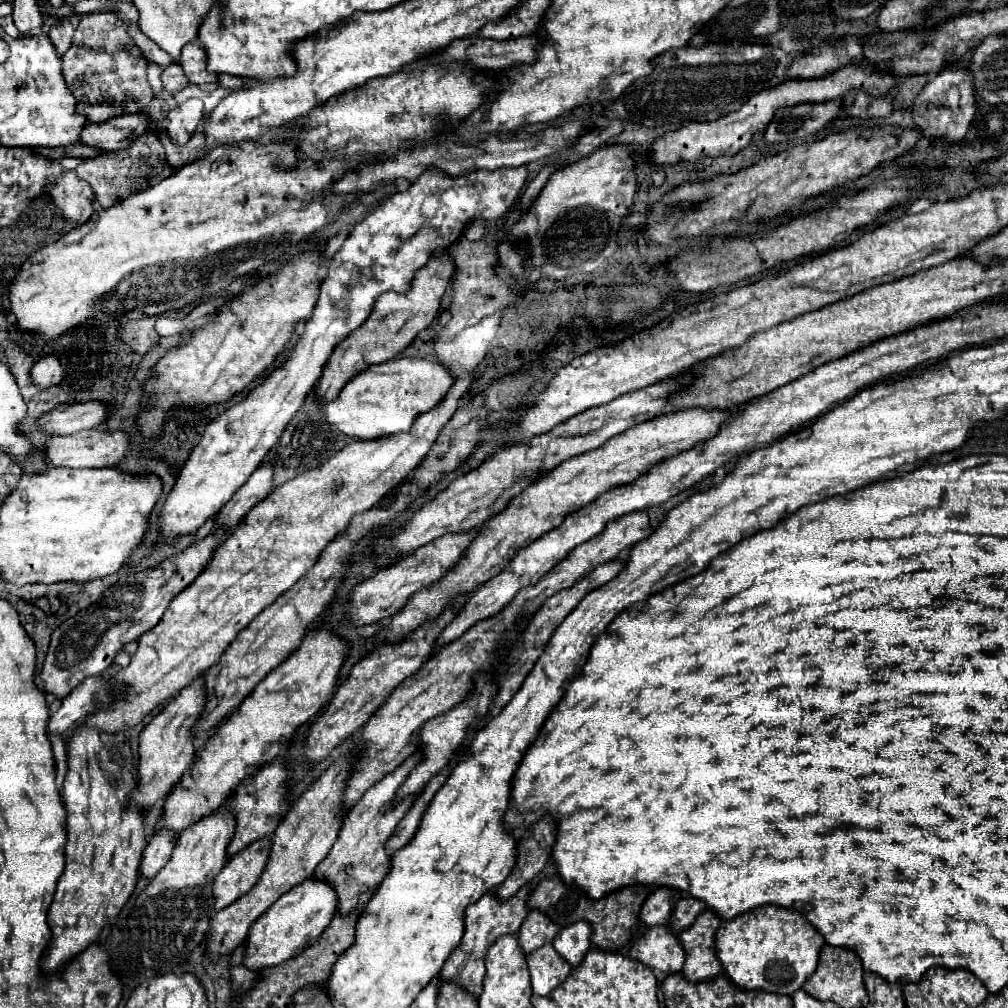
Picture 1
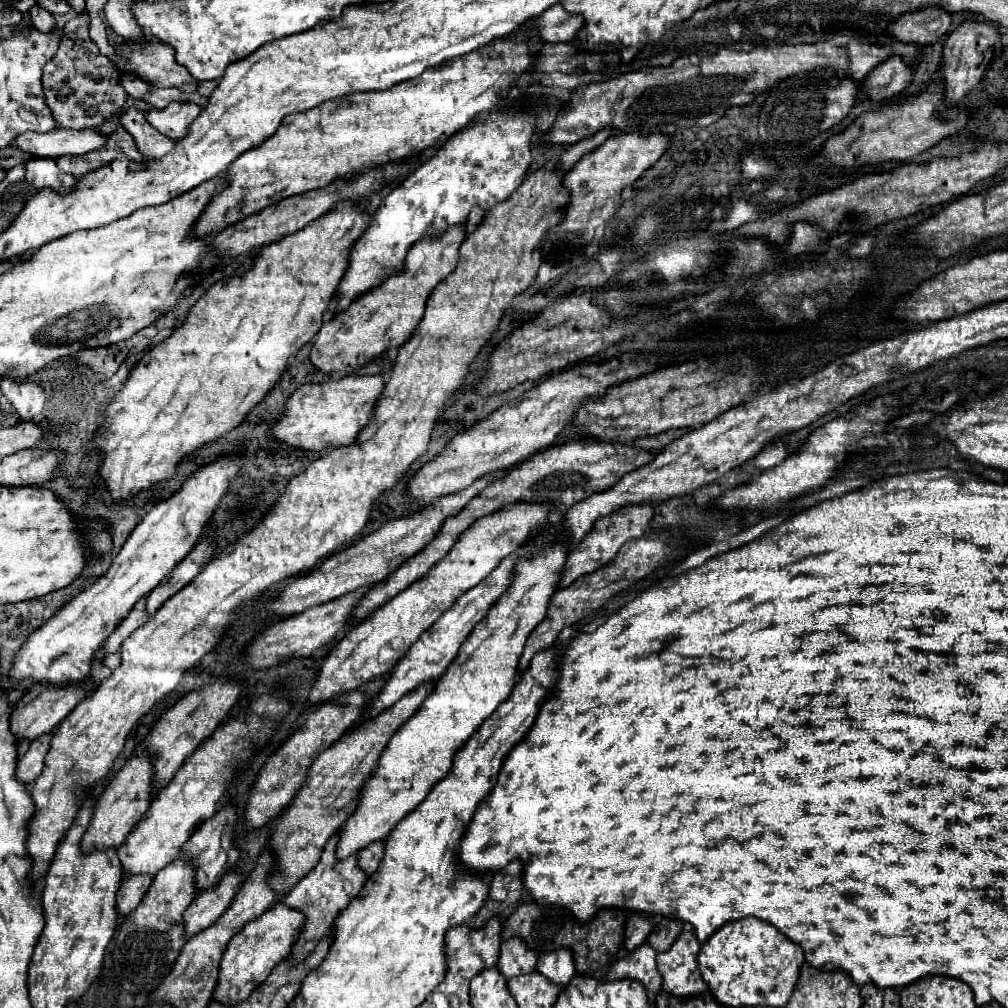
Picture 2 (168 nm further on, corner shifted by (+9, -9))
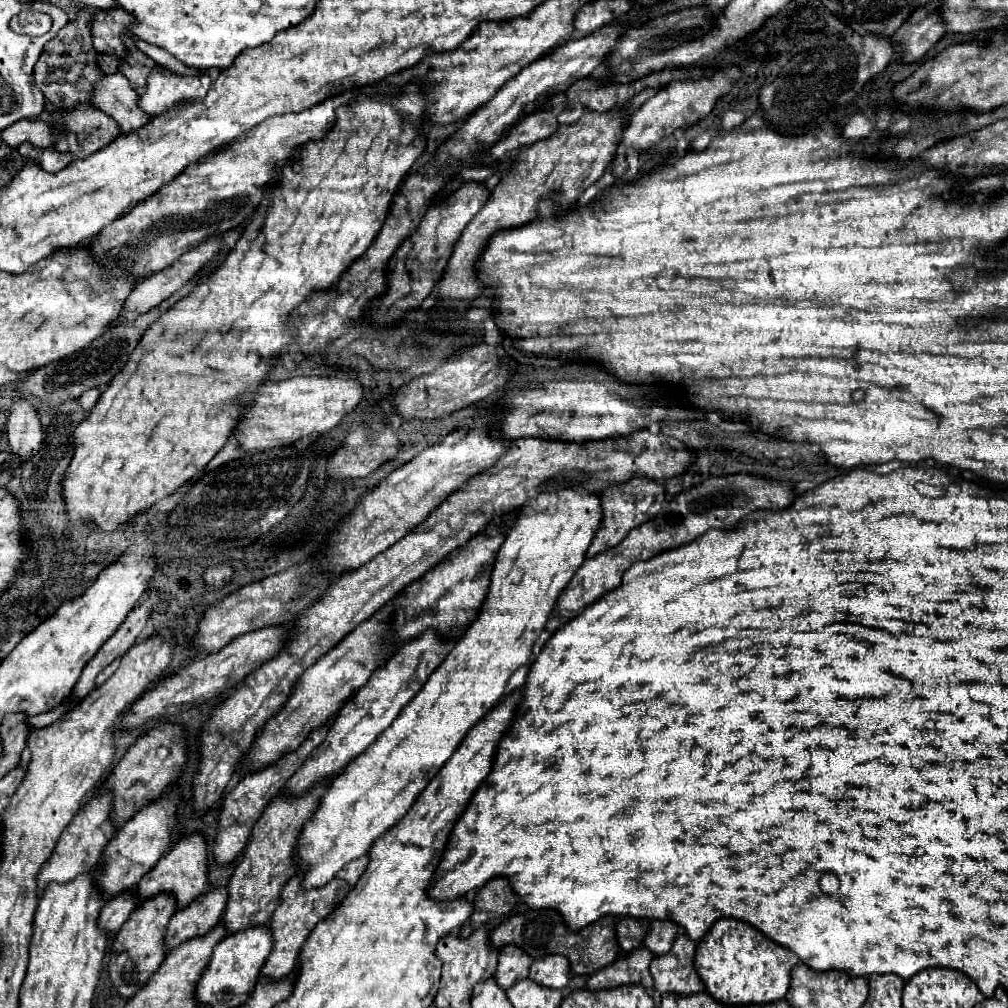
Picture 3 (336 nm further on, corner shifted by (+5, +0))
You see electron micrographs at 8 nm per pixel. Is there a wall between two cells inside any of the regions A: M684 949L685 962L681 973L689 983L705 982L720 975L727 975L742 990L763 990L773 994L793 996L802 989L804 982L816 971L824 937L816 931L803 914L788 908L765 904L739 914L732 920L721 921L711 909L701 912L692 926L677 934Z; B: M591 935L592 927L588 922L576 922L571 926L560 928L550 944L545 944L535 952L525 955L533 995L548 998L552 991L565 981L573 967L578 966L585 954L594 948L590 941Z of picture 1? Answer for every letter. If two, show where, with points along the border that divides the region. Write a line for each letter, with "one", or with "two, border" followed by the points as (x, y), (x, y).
A: two, border (721, 921), (714, 935), (714, 951), (723, 974)
B: two, border (551, 942), (554, 949), (572, 967)

